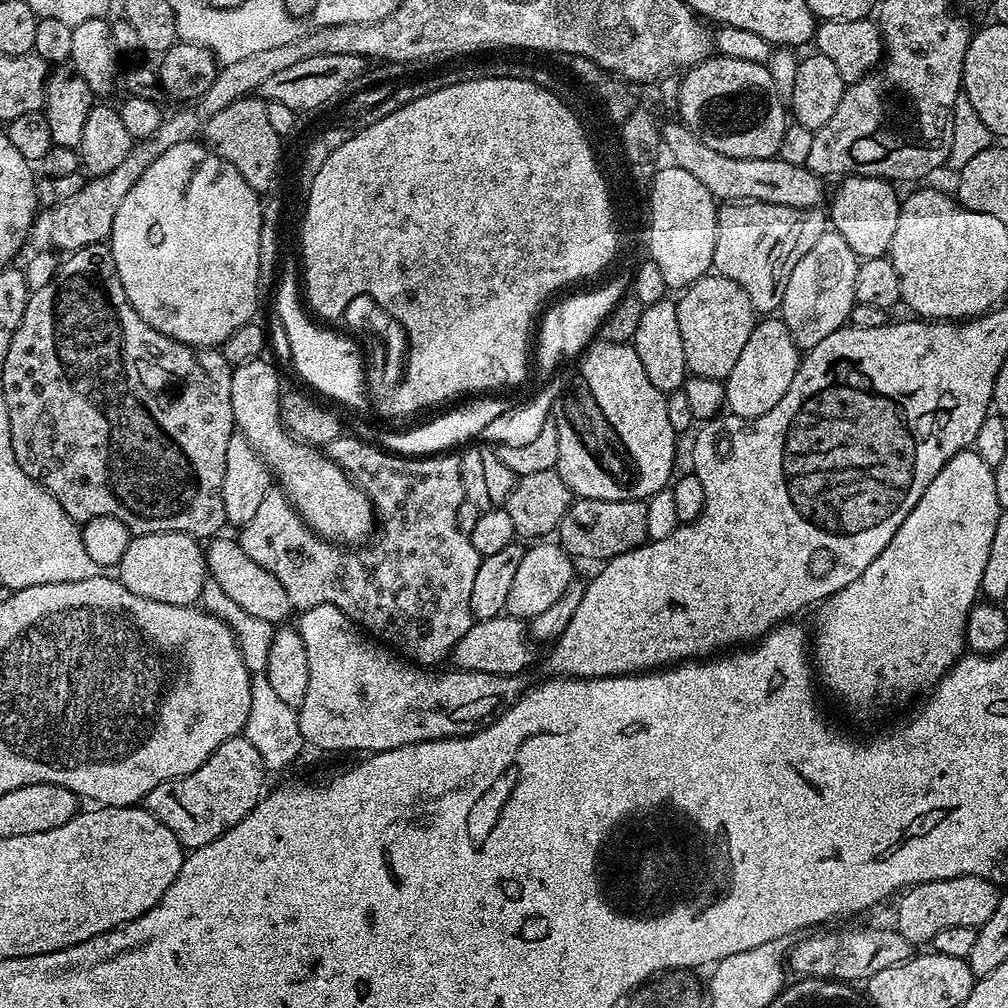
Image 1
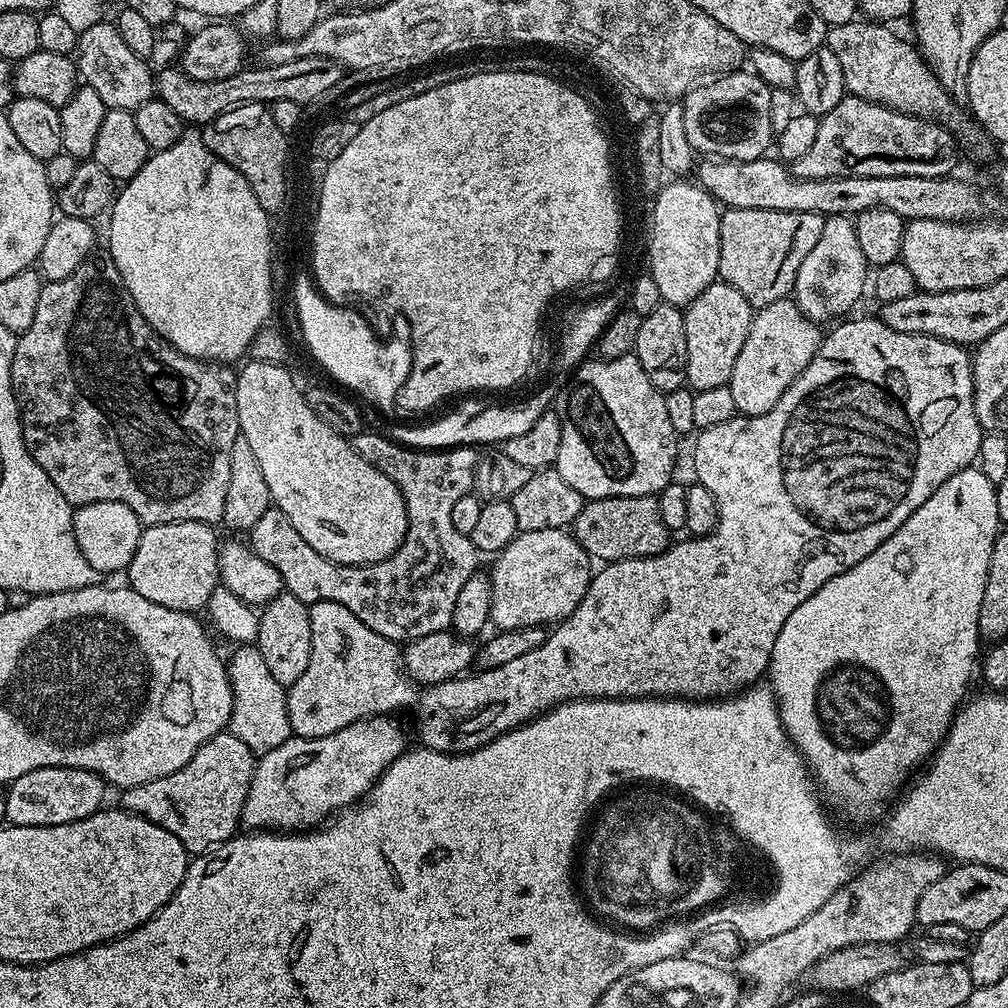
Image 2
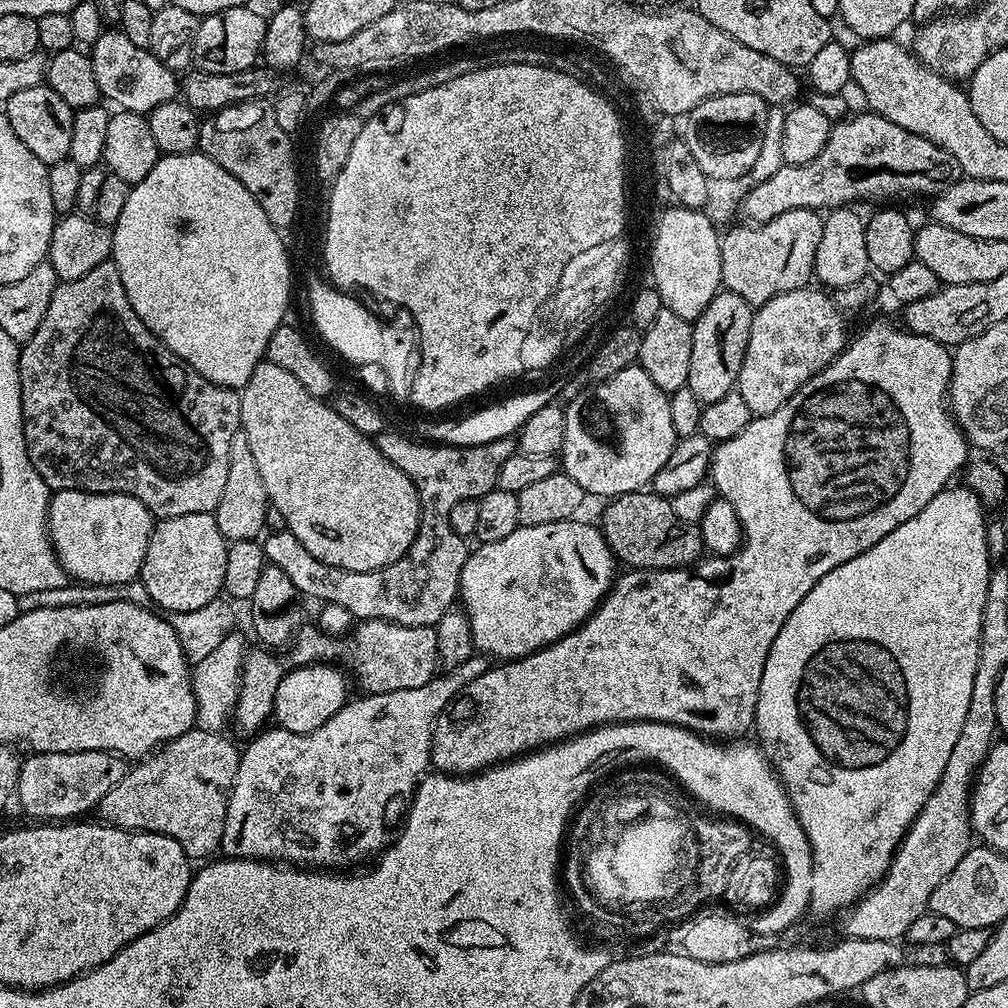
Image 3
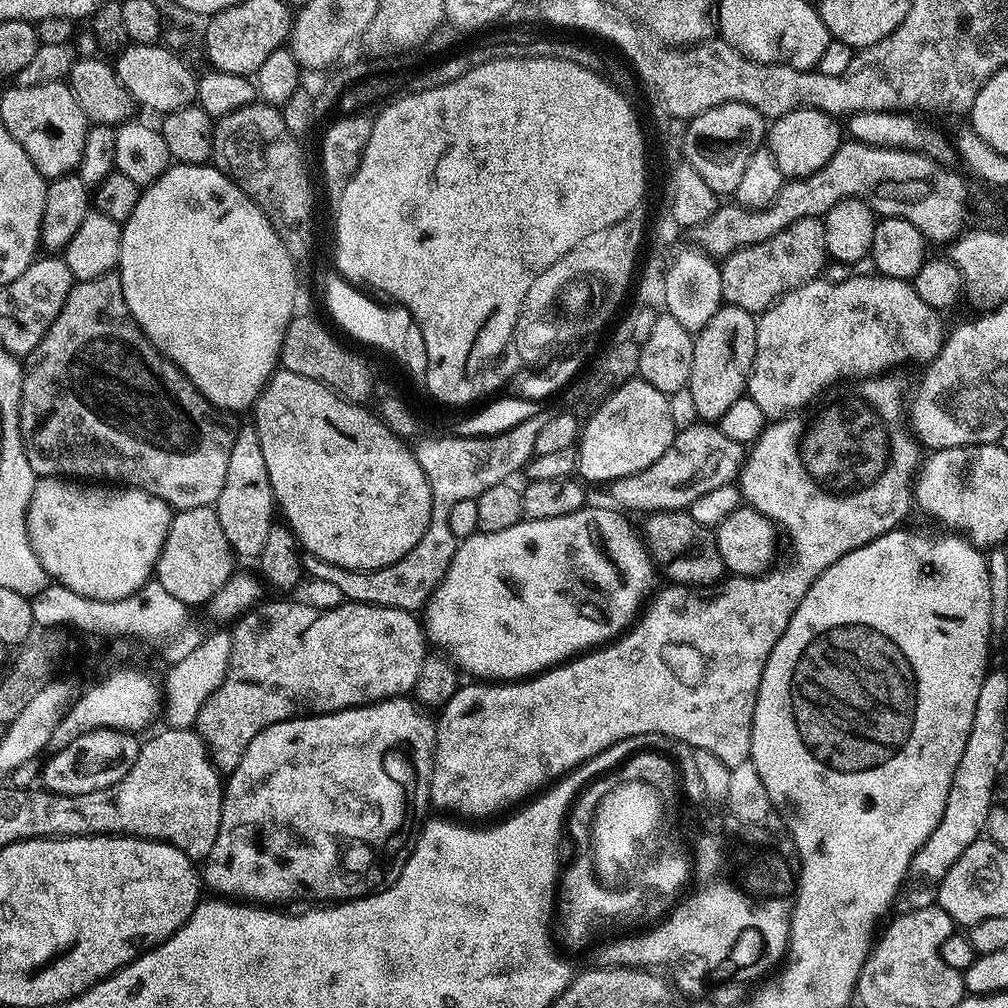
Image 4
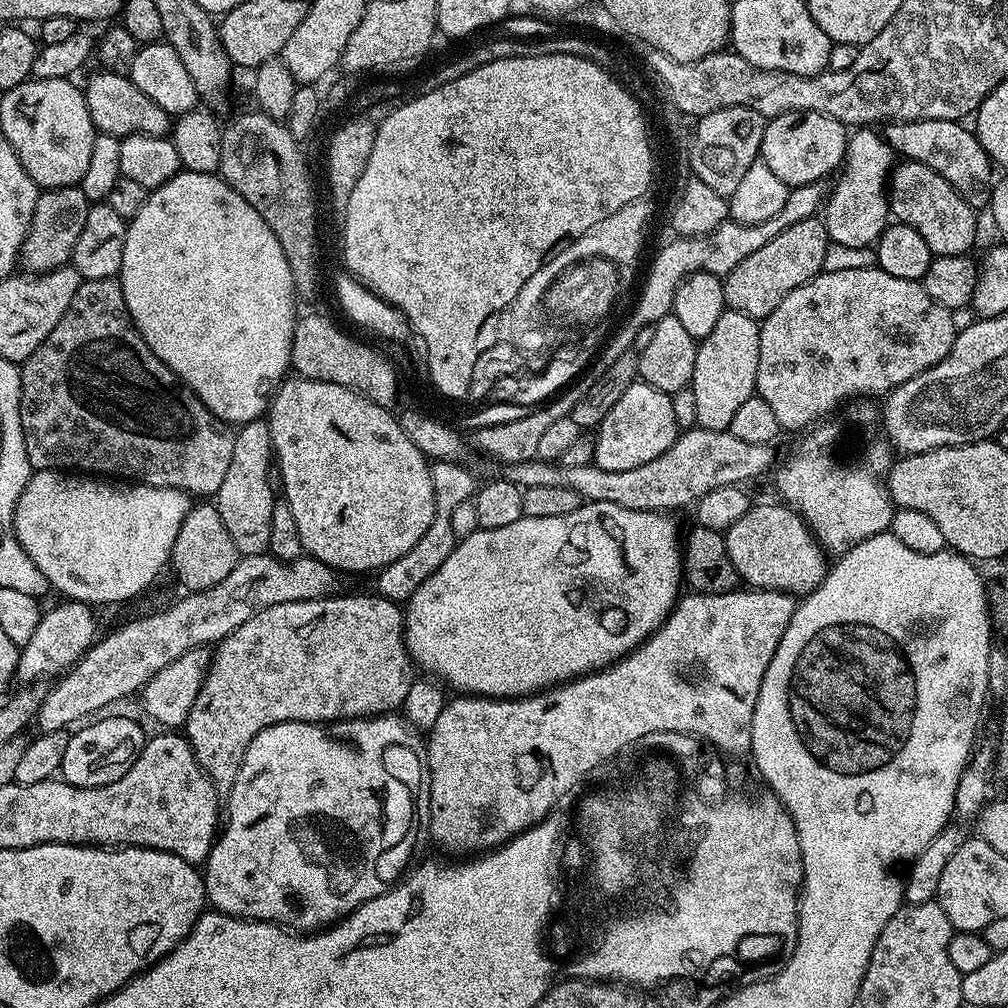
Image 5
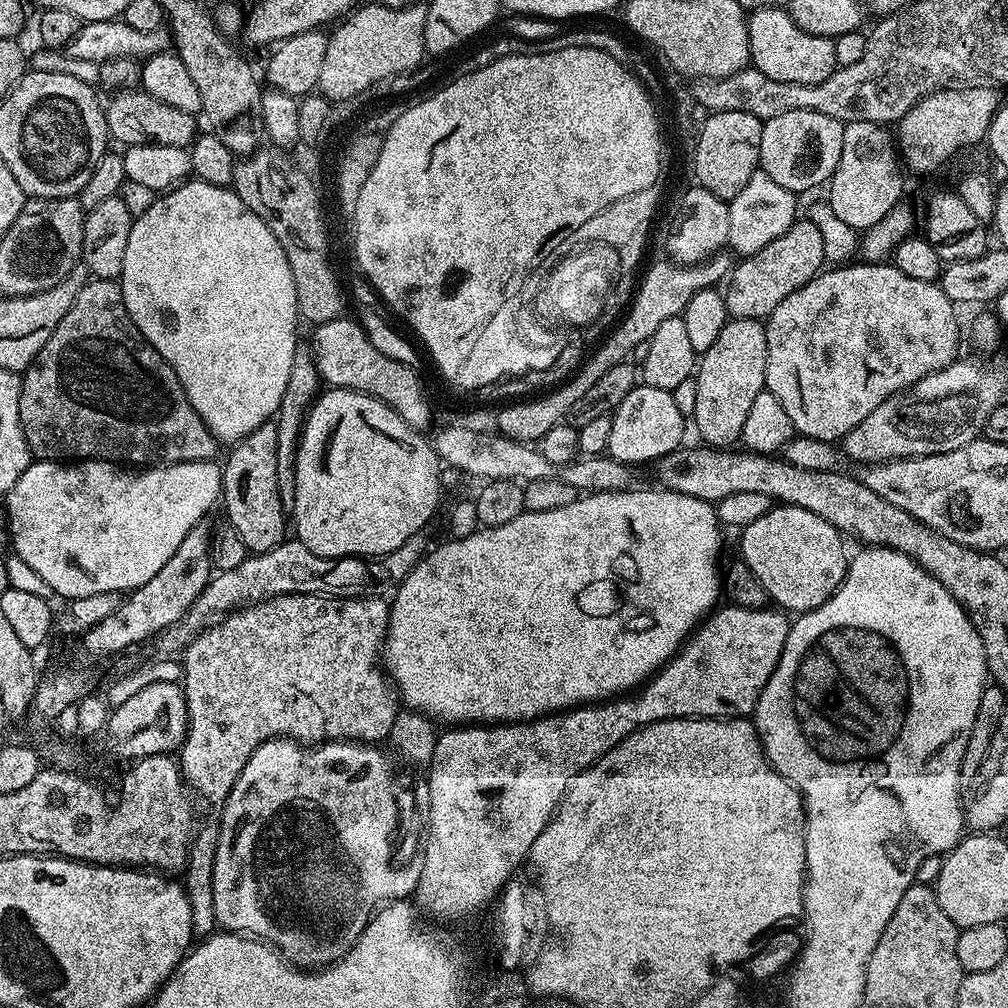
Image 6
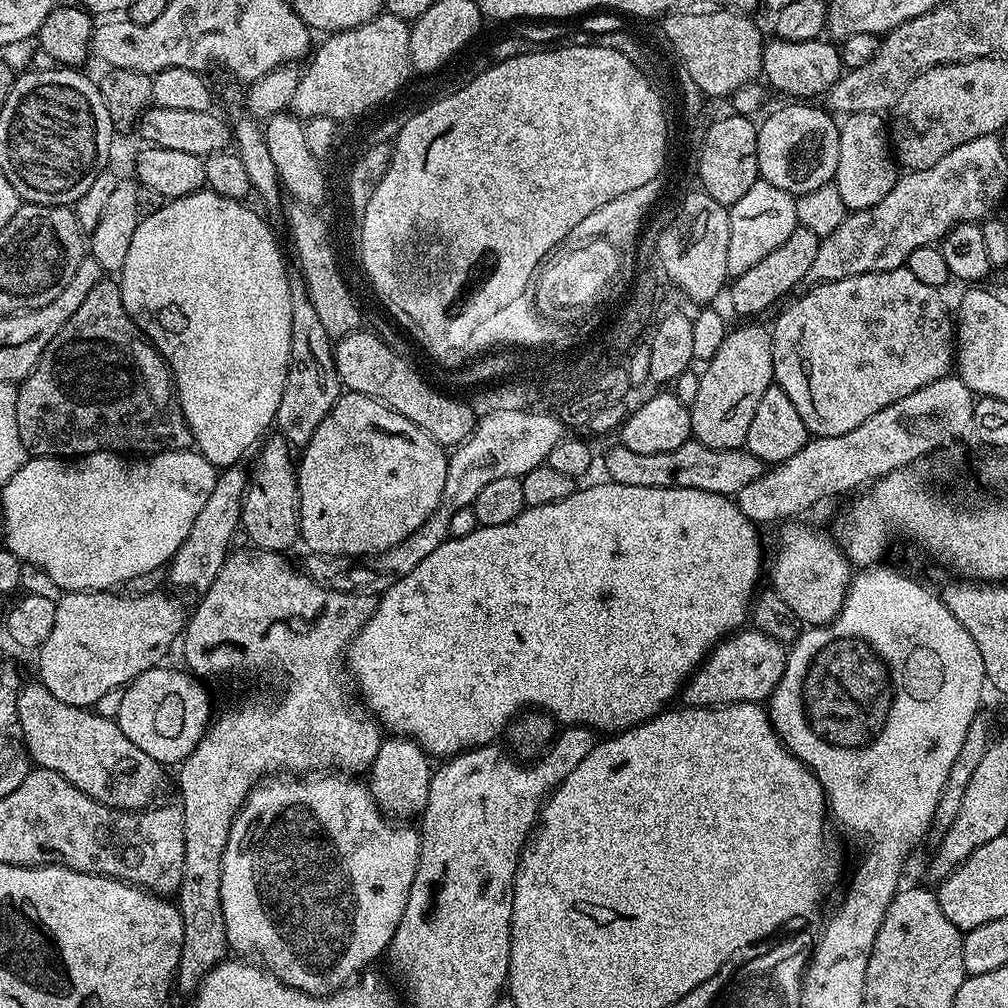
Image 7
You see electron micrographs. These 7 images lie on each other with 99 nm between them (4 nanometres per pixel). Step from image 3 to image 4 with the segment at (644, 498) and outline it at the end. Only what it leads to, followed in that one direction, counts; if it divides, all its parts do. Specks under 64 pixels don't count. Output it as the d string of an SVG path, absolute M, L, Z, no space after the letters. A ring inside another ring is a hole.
M691 511L650 512L643 517L642 539L648 558L655 571L665 576L665 581L689 586L711 586L726 576L722 554L718 554L716 533L711 528L694 522Z

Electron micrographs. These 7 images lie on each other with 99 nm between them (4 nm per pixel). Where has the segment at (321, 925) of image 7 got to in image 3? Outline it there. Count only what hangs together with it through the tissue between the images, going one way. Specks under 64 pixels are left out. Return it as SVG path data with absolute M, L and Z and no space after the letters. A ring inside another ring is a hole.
M474 654L470 658L466 658L466 662L462 662L456 668L450 668L443 674L437 674L426 686L418 686L414 690L394 690L386 694L364 694L359 697L361 700L349 699L348 703L338 710L338 714L334 714L329 720L322 722L322 726L318 726L318 730L310 730L310 734L294 734L285 728L272 726L251 737L245 743L248 745L243 745L238 762L238 774L234 778L232 789L228 792L226 826L222 830L219 851L225 857L237 860L287 862L289 865L303 866L309 870L344 870L349 866L363 865L360 864L363 860L369 859L368 861L371 861L373 858L379 857L380 853L391 845L394 833L401 827L402 821L408 815L412 798L416 794L417 784L429 771L432 731L436 721L445 715L452 699L470 682L474 682L474 678L482 678L482 674L486 674L489 667L490 660L487 655Z

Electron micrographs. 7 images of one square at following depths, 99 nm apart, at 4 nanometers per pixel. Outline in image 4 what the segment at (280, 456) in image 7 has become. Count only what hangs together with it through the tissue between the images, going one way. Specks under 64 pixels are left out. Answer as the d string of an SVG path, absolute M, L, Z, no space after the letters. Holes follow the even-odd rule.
M237 427L234 446L230 446L230 462L226 465L226 482L222 482L222 494L218 494L214 505L219 525L226 534L226 541L232 547L237 557L259 557L263 544L266 542L266 534L270 534L274 523L274 501L272 487L270 486L270 474L266 474L266 462L262 458L262 446L258 443L258 434L255 427Z

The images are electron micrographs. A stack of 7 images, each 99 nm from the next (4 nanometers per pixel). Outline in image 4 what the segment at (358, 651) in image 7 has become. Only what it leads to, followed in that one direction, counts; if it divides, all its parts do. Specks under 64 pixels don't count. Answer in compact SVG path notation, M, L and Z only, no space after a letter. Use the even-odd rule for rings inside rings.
M585 506L579 508L574 514L562 514L562 518L522 519L514 526L509 526L507 530L478 531L470 538L459 541L454 558L450 562L450 570L446 570L442 582L436 587L435 594L426 605L426 613L428 612L428 620L426 619L427 639L433 645L444 649L467 675L468 672L472 675L469 677L487 678L492 682L523 680L541 672L547 672L548 669L571 660L573 656L581 655L615 639L633 623L642 603L649 595L648 587L652 584L652 576L654 577L654 565L648 558L648 552L644 549L643 539L638 535L637 529L635 532L628 522L626 518L628 516L615 507L609 507L591 508L591 506Z

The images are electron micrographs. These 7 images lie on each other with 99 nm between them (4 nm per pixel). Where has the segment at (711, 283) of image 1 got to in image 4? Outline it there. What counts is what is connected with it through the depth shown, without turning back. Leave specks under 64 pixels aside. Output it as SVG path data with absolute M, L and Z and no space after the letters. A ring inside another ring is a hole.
M724 304L718 314L714 314L714 318L706 322L706 326L702 326L698 338L694 339L694 366L690 366L690 382L687 388L690 394L694 394L694 400L698 403L701 421L718 422L722 414L726 414L726 410L734 406L740 396L745 395L756 349L756 321L757 317L753 313L733 304Z

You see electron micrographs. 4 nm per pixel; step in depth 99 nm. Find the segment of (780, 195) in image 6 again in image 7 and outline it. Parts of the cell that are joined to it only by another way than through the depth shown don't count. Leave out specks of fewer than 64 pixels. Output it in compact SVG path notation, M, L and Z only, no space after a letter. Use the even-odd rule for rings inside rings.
M756 180L754 186L746 190L746 195L730 206L730 247L726 258L729 277L735 278L746 274L770 250L782 246L790 234L794 234L797 225L795 197L788 192L771 186L765 180Z

